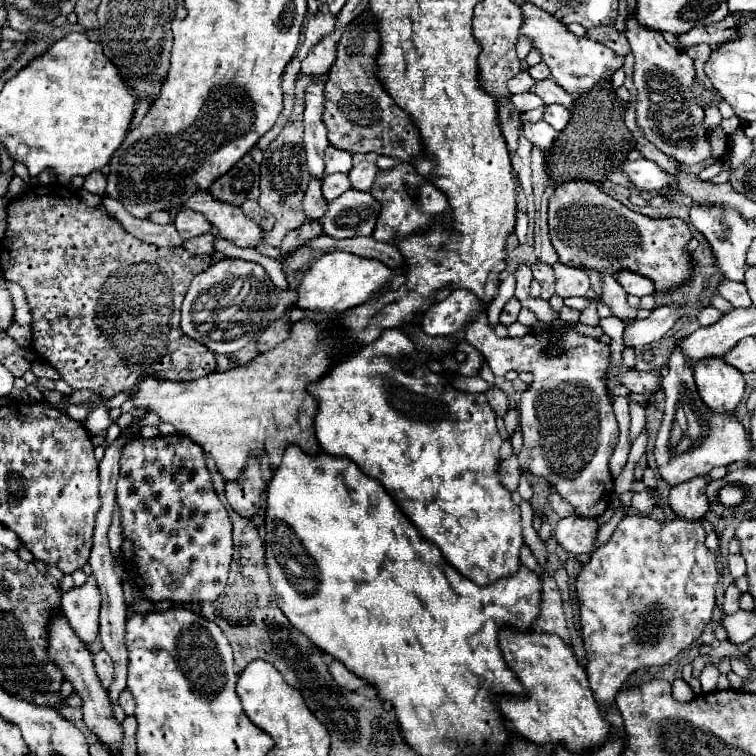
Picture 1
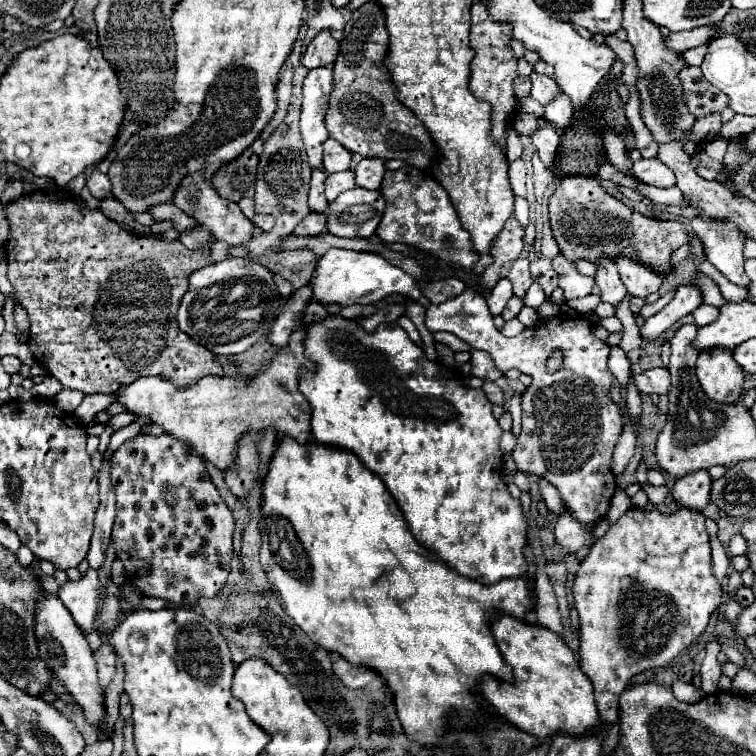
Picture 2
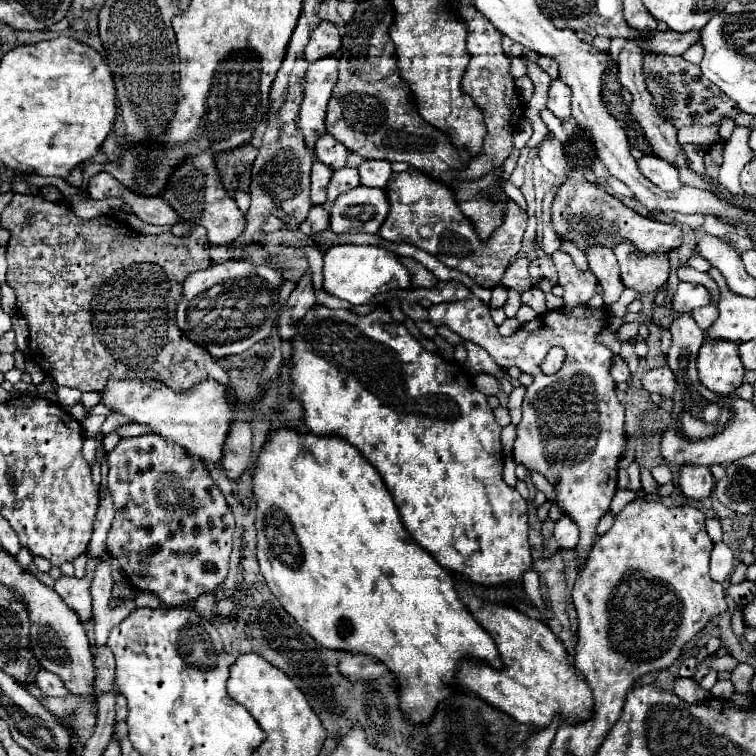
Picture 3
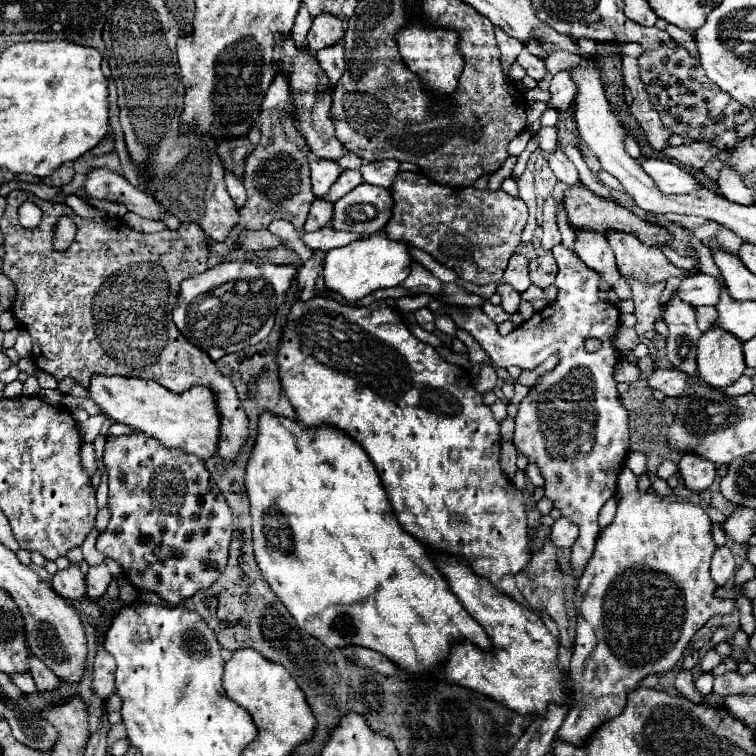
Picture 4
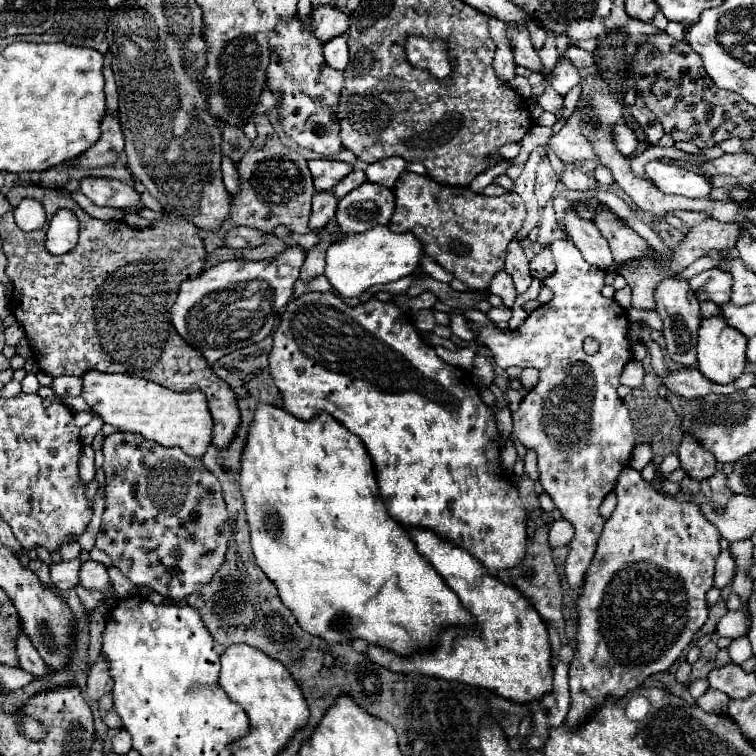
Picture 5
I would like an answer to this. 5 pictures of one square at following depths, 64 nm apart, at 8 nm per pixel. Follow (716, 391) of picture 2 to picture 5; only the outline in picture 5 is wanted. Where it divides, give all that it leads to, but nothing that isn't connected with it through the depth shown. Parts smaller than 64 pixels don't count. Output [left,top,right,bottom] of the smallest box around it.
[698,316,746,384]

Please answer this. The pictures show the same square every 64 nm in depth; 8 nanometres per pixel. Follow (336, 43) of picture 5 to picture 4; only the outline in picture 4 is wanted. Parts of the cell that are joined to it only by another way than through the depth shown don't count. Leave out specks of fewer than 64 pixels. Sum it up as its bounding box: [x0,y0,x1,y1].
[316,44,344,88]

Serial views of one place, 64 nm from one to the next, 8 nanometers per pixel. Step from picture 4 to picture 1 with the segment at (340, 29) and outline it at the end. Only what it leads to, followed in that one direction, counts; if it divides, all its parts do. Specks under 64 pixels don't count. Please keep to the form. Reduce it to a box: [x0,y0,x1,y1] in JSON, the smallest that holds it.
[302,36,336,76]

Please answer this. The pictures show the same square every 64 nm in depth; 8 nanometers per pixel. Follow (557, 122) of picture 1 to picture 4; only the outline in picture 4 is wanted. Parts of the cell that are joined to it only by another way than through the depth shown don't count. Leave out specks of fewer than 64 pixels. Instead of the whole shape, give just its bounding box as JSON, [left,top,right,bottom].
[550,70,576,112]

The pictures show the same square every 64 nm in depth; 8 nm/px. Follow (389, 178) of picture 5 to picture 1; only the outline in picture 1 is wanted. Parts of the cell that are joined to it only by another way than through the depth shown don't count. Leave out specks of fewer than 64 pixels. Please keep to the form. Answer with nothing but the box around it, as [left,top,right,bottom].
[348,160,378,192]

